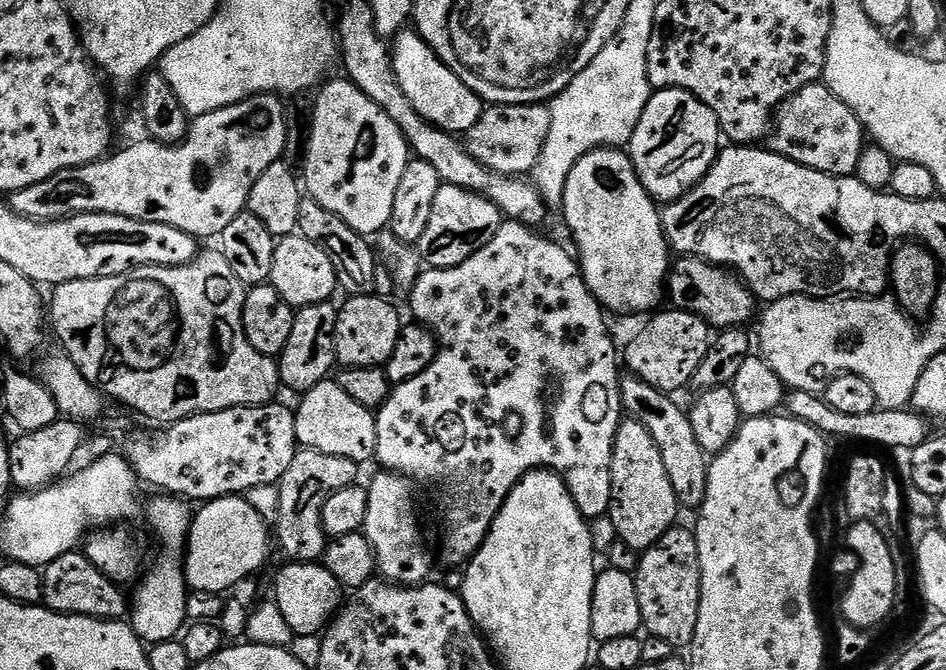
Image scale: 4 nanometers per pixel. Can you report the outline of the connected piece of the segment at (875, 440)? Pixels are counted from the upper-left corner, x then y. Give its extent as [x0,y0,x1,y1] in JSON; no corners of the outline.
[786,391,930,450]

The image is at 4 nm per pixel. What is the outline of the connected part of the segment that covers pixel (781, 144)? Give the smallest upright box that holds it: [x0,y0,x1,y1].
[770,82,866,176]

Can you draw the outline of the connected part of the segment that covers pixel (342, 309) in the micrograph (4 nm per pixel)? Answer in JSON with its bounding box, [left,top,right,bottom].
[336,294,402,368]

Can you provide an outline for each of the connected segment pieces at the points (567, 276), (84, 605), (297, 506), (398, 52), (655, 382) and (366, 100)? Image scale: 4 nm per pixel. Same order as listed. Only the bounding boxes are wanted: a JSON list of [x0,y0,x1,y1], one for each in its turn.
[[375,222,622,569],[43,550,130,621],[274,450,358,564],[390,30,486,133],[622,311,714,394],[302,80,410,238]]

